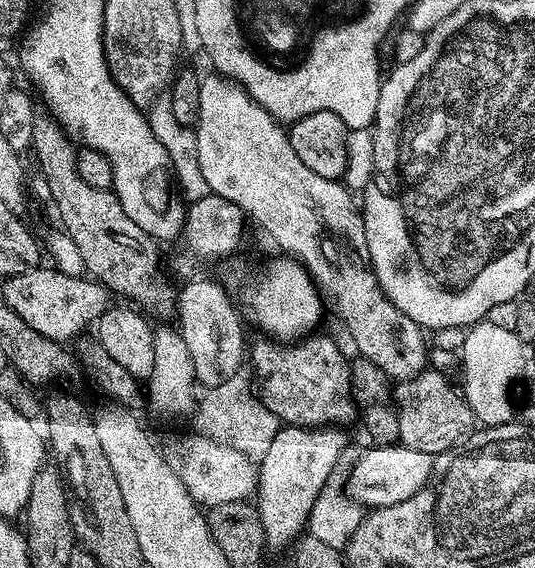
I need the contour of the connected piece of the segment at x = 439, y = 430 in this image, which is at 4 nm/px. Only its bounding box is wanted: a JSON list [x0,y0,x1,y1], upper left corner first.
[394,368,477,455]

